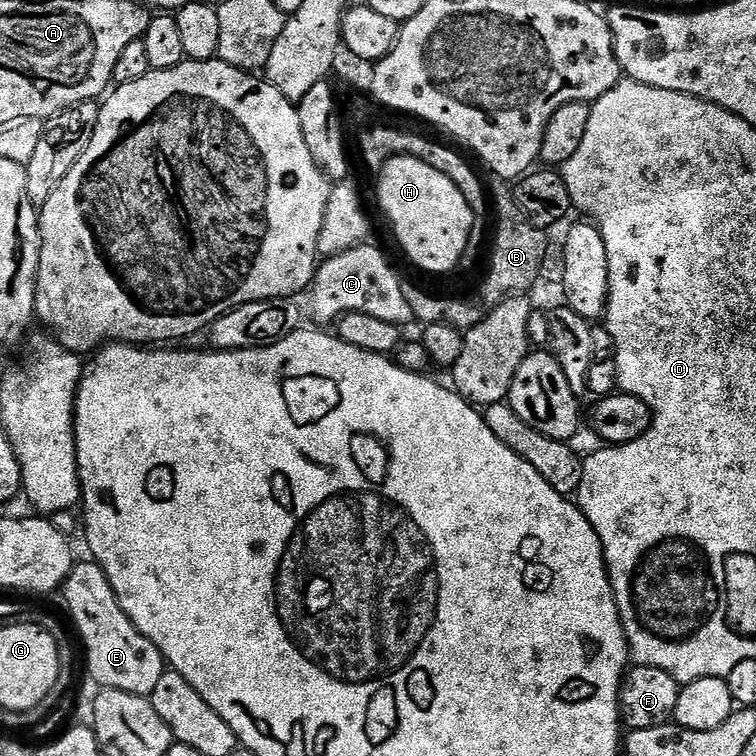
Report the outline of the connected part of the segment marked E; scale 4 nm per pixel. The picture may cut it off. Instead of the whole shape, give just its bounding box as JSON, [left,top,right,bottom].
[62,562,166,697]

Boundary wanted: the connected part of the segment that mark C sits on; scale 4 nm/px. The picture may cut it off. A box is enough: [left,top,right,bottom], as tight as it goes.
[310,242,414,326]

